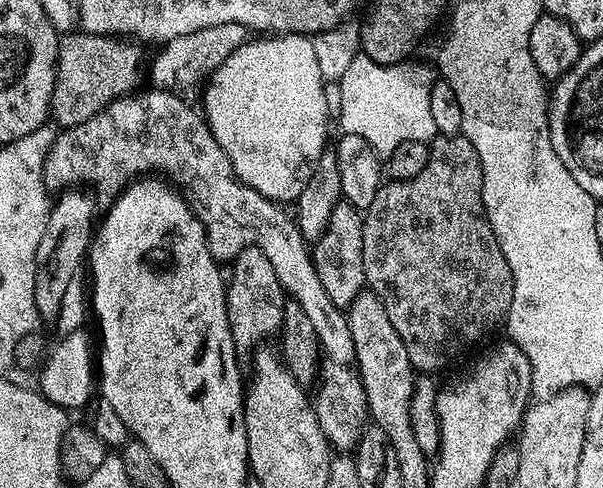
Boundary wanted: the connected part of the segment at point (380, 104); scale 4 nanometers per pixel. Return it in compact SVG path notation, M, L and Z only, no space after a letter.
M359 53L350 68L341 76L338 81L340 87L340 130L345 134L362 136L370 148L381 156L387 156L398 148L398 144L407 142L431 143L437 137L434 115L430 112L430 92L434 81L434 70L428 66L423 66L417 60L399 62L393 66L378 64L370 60L364 53Z

